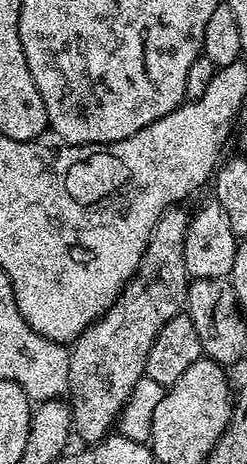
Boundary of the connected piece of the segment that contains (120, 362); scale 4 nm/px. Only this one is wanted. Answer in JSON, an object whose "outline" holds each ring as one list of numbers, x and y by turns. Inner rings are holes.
{"outline":[[173,207,167,209,165,213,160,216,160,222,154,227,154,231,150,235,150,243,144,252,144,259,139,268,128,281,128,285,118,295,116,302,107,309,98,320,86,327,86,331,82,331,82,335,78,335,76,340,70,345,70,379,68,380,68,391,66,394,67,400,72,406,72,427,77,438,81,437,84,443,95,443,103,441,105,437,113,432,114,426,119,422,120,413,126,407,126,403,130,399,130,393,134,391,134,383,138,383,138,379,142,379,144,375,144,368,146,367,146,355,150,355,150,347,154,347,154,339,158,339,158,331,162,331,162,327,170,320,174,319,174,315,185,312,188,304,188,286,190,278,186,271,186,259,184,258,184,248,186,247,186,231,188,230,188,223,190,220,189,210,184,210,184,207]]}

